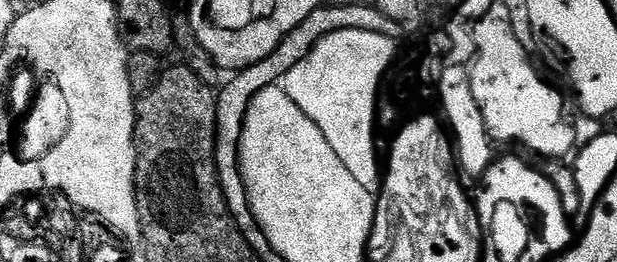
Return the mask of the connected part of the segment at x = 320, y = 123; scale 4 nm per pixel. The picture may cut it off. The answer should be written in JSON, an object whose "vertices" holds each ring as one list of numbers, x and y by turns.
{"vertices":[[333,29,325,32,324,38,308,52,306,59,302,59,298,64,285,75,282,86,283,89,301,108,302,112,308,116,322,135,326,137,326,143,334,147,334,155,346,163,346,171,366,187,374,195,380,192,380,169,373,164,373,140,370,139,369,121,371,121,372,99,375,90,376,77,380,76,381,69,387,65,388,59,393,58,393,53,388,46,387,32,375,33,372,29]]}

